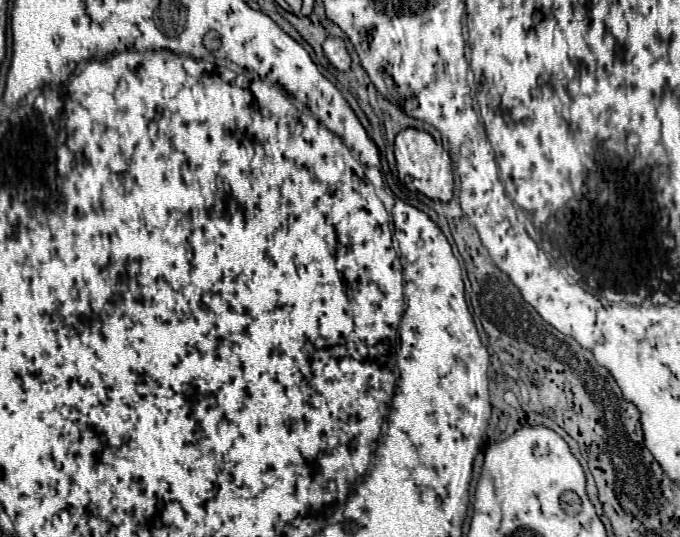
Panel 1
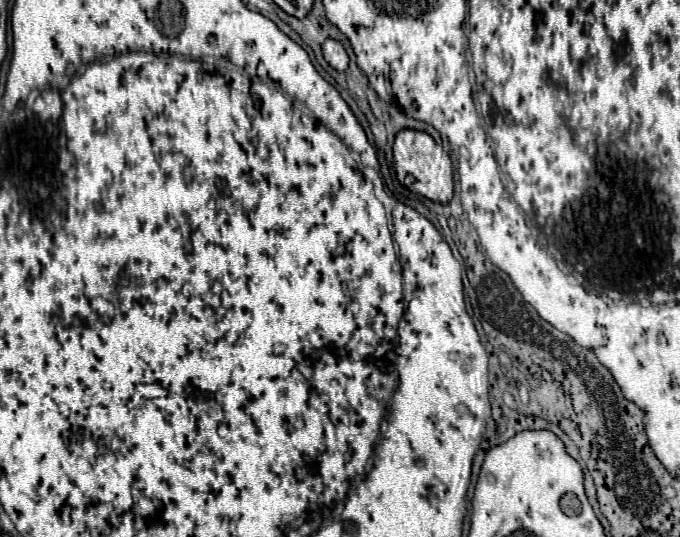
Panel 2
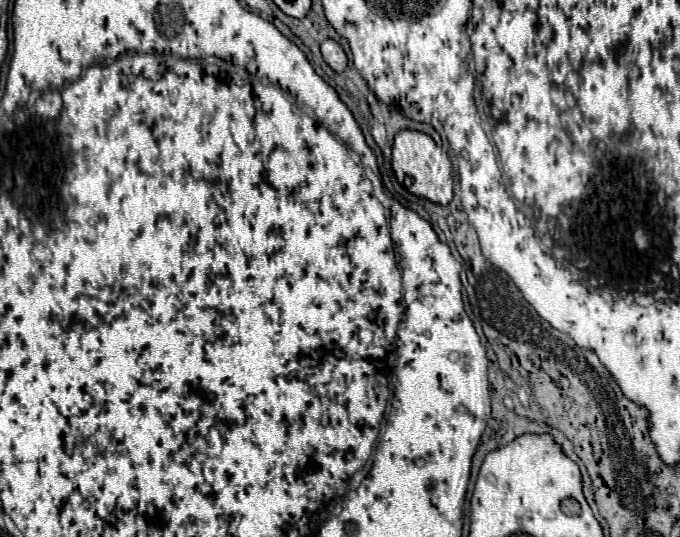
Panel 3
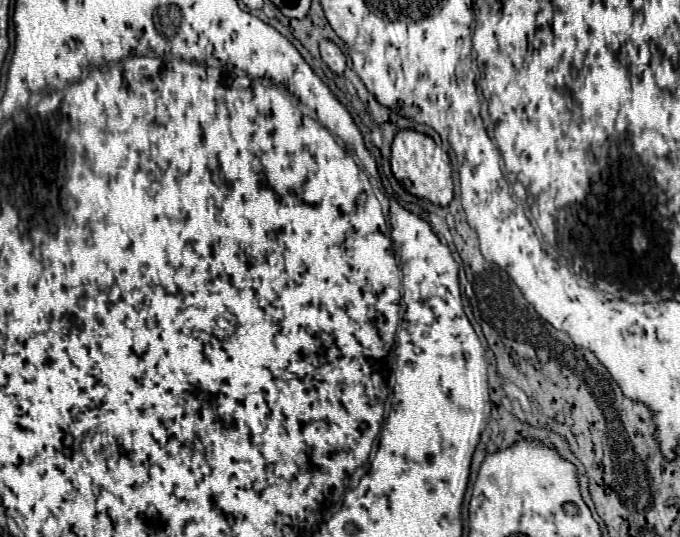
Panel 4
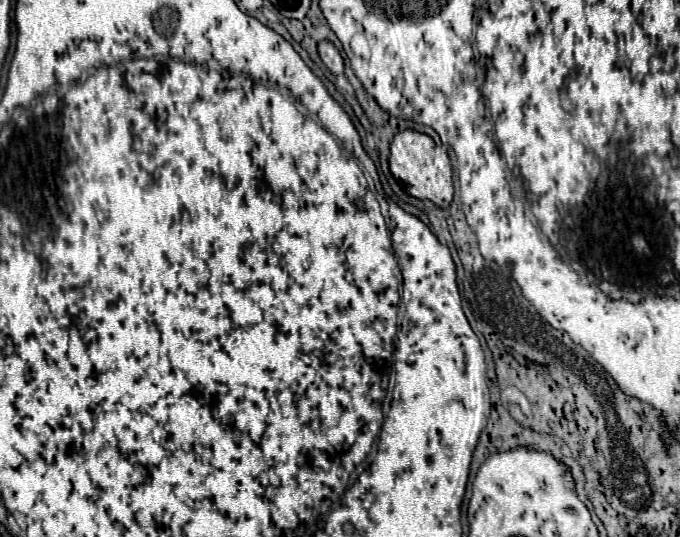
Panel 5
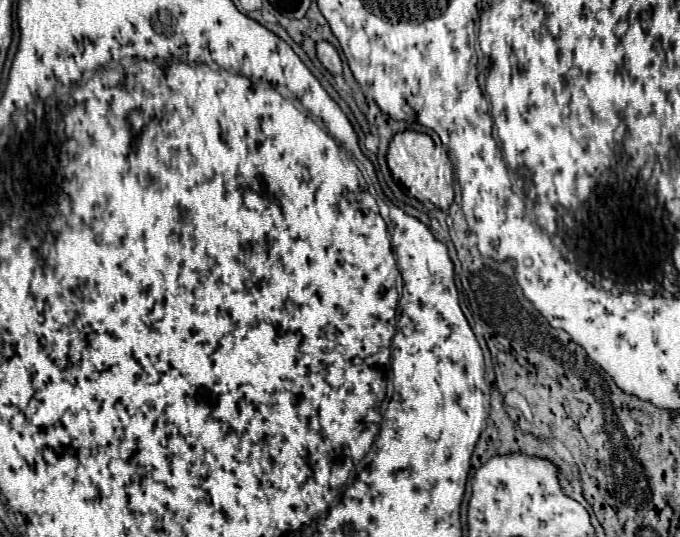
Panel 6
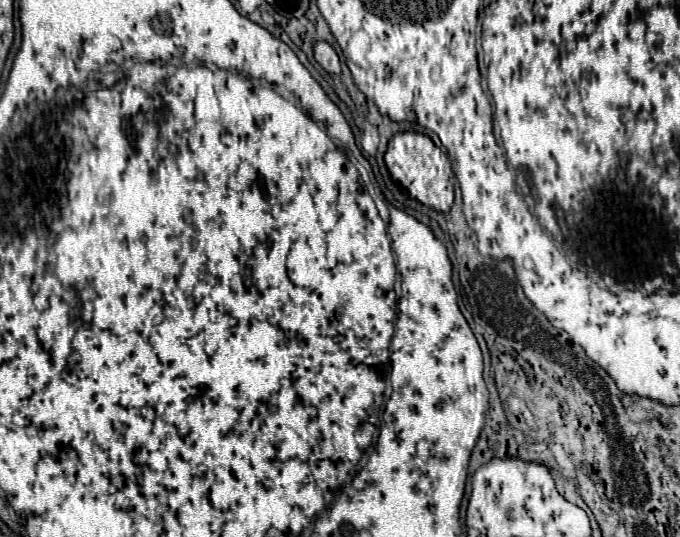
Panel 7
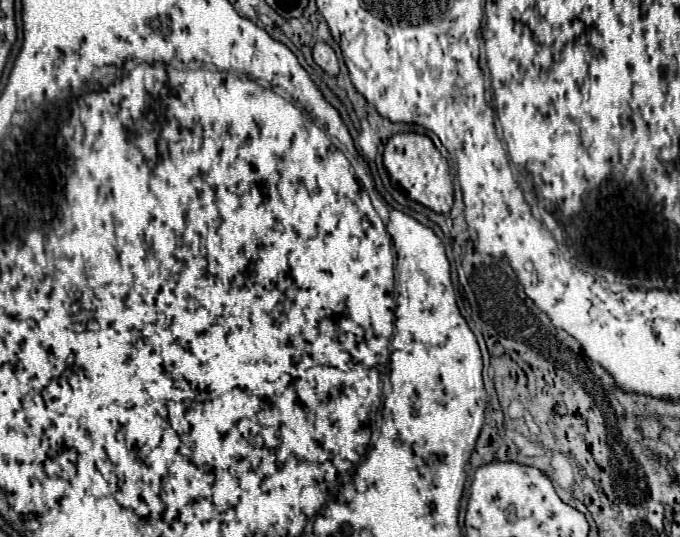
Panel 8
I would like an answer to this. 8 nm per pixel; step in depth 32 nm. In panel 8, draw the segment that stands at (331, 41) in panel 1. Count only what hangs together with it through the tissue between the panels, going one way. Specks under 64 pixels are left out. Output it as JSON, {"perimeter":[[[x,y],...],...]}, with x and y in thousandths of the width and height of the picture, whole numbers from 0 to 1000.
{"perimeter":[[[465,78],[462,89],[459,89],[459,104],[462,104],[462,115],[485,142],[494,142],[497,138],[497,108],[491,101],[491,93],[479,82],[479,78]]]}

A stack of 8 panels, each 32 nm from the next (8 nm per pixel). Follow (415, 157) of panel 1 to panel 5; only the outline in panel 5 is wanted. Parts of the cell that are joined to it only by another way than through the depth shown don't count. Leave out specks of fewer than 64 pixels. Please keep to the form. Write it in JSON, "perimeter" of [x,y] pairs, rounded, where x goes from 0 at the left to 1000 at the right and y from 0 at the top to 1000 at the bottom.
{"perimeter":[[[612,242],[585,246],[574,268],[574,320],[585,339],[597,346],[603,365],[618,372],[632,372],[647,387],[659,387],[665,376],[668,346],[665,346],[665,305],[653,276],[641,272],[629,250],[618,250]]]}

